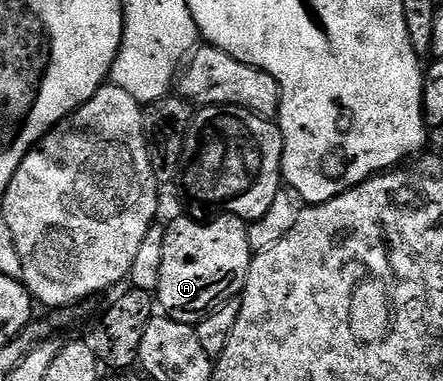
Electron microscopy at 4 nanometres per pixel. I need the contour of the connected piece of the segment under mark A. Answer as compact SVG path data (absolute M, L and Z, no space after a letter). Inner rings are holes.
M216 216L213 222L176 218L167 223L162 244L162 276L154 292L165 315L187 326L196 326L231 298L244 293L254 257L248 243L248 226L240 218Z

